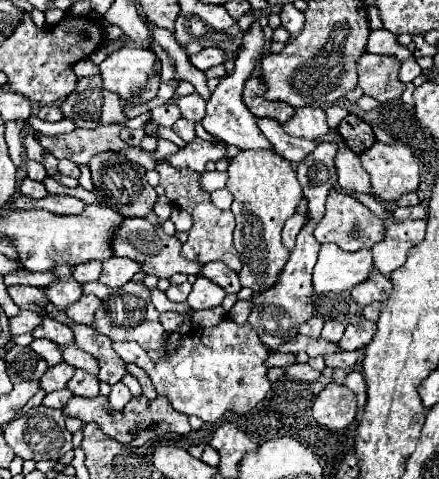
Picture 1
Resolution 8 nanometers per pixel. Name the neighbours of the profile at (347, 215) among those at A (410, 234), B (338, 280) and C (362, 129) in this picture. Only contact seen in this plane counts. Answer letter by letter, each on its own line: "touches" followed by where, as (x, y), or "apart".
A: touches (383, 238)
B: touches (343, 248)
C: apart

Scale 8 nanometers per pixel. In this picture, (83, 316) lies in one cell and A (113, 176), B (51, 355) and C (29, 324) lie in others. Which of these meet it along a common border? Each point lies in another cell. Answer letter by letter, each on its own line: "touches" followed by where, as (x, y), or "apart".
A: apart
B: apart
C: apart

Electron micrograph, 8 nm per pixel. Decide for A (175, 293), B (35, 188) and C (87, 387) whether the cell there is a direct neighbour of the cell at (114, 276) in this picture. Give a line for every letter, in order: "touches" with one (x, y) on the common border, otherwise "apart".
A: apart
B: apart
C: apart

